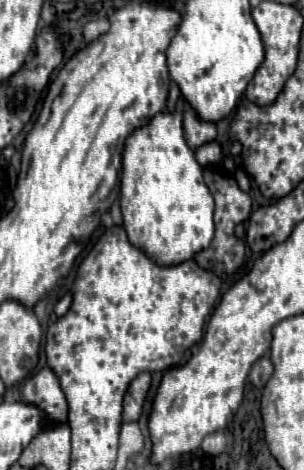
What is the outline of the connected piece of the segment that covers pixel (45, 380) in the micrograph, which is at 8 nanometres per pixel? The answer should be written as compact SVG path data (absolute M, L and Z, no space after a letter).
M42 368L26 380L22 394L20 394L20 402L40 408L46 414L46 418L50 420L46 424L68 420L66 396L60 388L56 374L50 368Z

